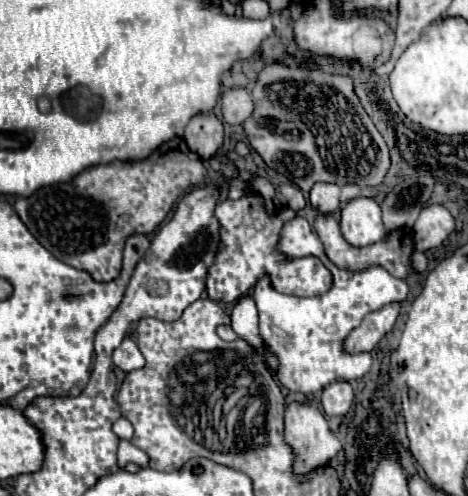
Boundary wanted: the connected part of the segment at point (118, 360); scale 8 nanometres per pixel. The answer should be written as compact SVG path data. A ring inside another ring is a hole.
M124 338L122 344L114 350L114 356L112 356L114 364L118 368L122 368L124 372L132 372L132 370L138 370L142 368L146 362L144 362L144 356L138 348L138 344L132 340L132 338Z

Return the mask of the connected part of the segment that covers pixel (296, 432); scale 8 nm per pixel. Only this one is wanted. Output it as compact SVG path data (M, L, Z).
M292 402L292 404L286 406L286 430L284 430L284 438L292 446L292 450L296 452L294 470L296 470L298 476L304 476L306 472L314 470L316 466L328 464L340 452L340 448L342 448L340 440L330 432L324 414L316 406L308 404L308 402Z

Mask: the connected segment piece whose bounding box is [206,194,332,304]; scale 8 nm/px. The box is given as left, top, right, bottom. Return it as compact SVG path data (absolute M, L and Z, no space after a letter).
M244 194L240 200L224 200L216 206L214 216L220 222L220 250L214 256L214 264L206 276L206 294L210 300L234 304L238 298L246 296L260 276L268 276L274 290L294 296L320 296L330 290L332 276L330 270L314 256L304 256L290 260L286 254L278 252L278 240L282 224L296 216L294 210L280 206L278 212L268 214L264 198L260 194Z

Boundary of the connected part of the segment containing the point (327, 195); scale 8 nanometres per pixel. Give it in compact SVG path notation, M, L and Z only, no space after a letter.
M314 184L314 188L310 190L310 204L314 210L322 212L322 214L332 214L338 206L340 206L340 186L338 184Z

